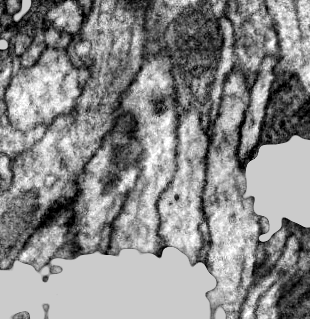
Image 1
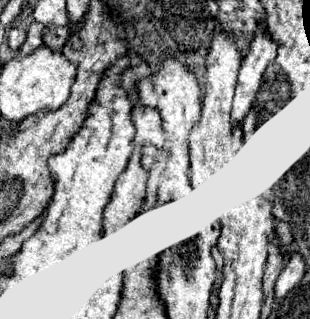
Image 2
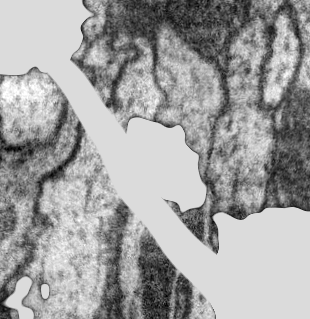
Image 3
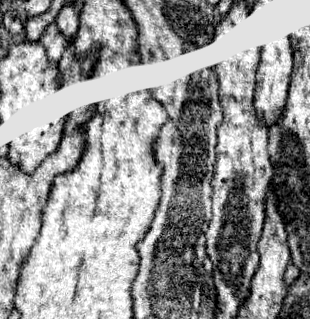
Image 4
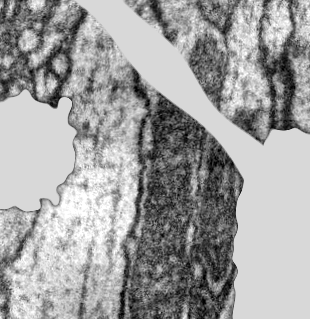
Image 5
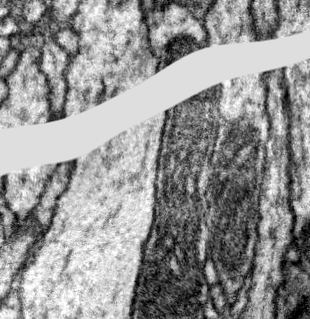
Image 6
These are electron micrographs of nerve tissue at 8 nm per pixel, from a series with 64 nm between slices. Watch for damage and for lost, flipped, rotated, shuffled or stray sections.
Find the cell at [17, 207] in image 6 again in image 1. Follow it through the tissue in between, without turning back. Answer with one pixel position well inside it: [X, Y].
[37, 95]

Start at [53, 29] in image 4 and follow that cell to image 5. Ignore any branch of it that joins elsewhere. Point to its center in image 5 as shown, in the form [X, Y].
[48, 85]

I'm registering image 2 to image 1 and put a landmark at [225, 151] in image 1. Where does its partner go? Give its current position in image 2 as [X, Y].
[216, 138]

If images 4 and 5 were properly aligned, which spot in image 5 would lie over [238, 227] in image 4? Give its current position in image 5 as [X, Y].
[221, 218]

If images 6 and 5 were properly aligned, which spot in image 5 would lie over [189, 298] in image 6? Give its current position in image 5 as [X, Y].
[172, 283]

